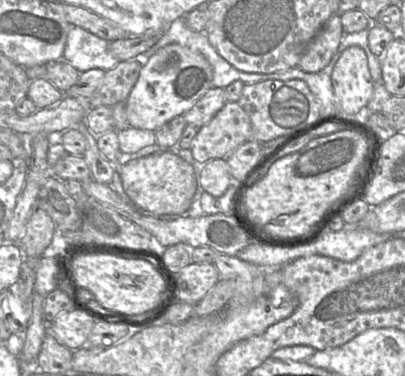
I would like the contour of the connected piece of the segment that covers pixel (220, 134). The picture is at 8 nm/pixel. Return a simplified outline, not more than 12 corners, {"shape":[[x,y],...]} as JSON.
{"shape":[[226,102],[199,129],[197,162],[227,158],[251,138],[249,115]]}

